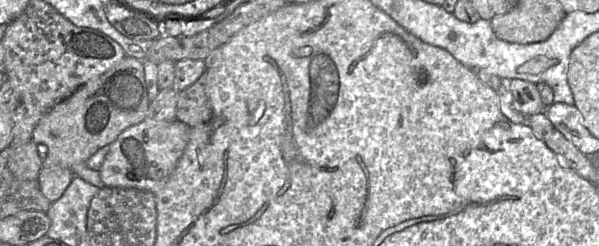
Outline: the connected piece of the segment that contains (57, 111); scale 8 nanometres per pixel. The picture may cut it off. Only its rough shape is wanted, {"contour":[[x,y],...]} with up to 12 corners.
{"contour":[[125,56],[40,118],[42,166],[73,171],[147,118]]}

